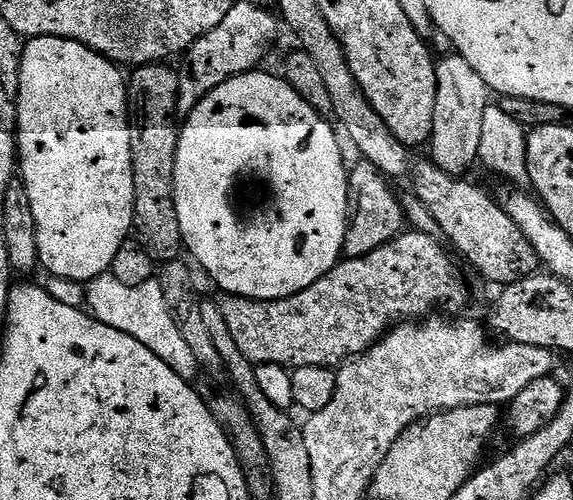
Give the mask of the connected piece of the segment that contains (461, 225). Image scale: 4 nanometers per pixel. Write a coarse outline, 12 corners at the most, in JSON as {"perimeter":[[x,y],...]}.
{"perimeter":[[413,164],[412,194],[441,238],[488,282],[539,270],[496,199]]}

